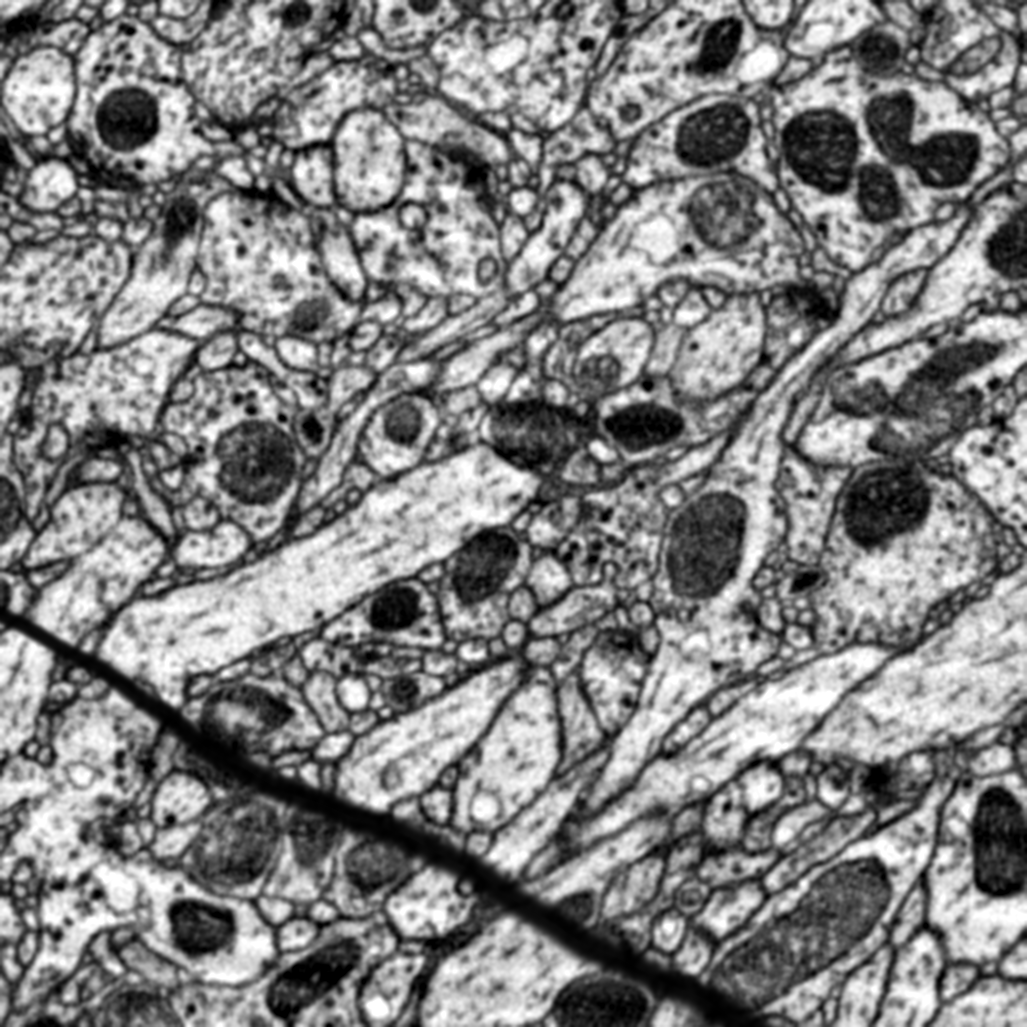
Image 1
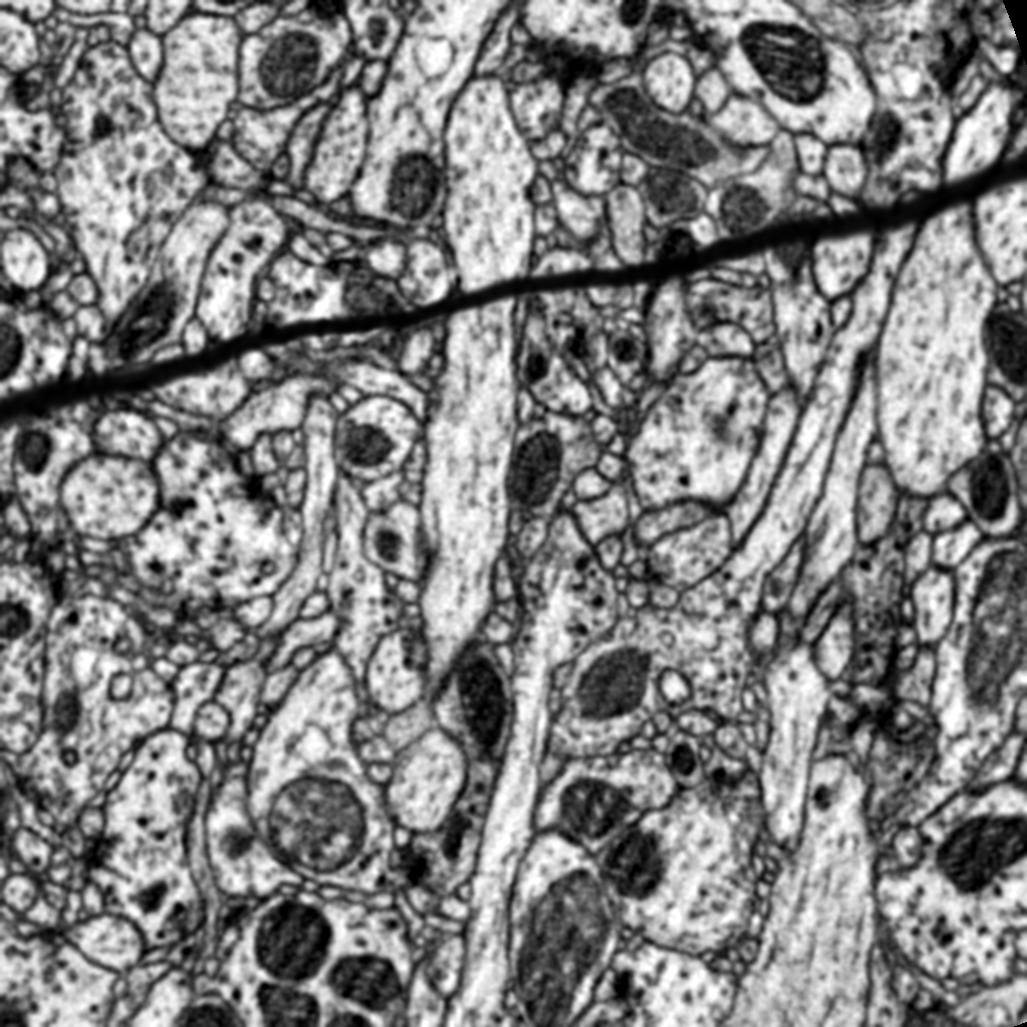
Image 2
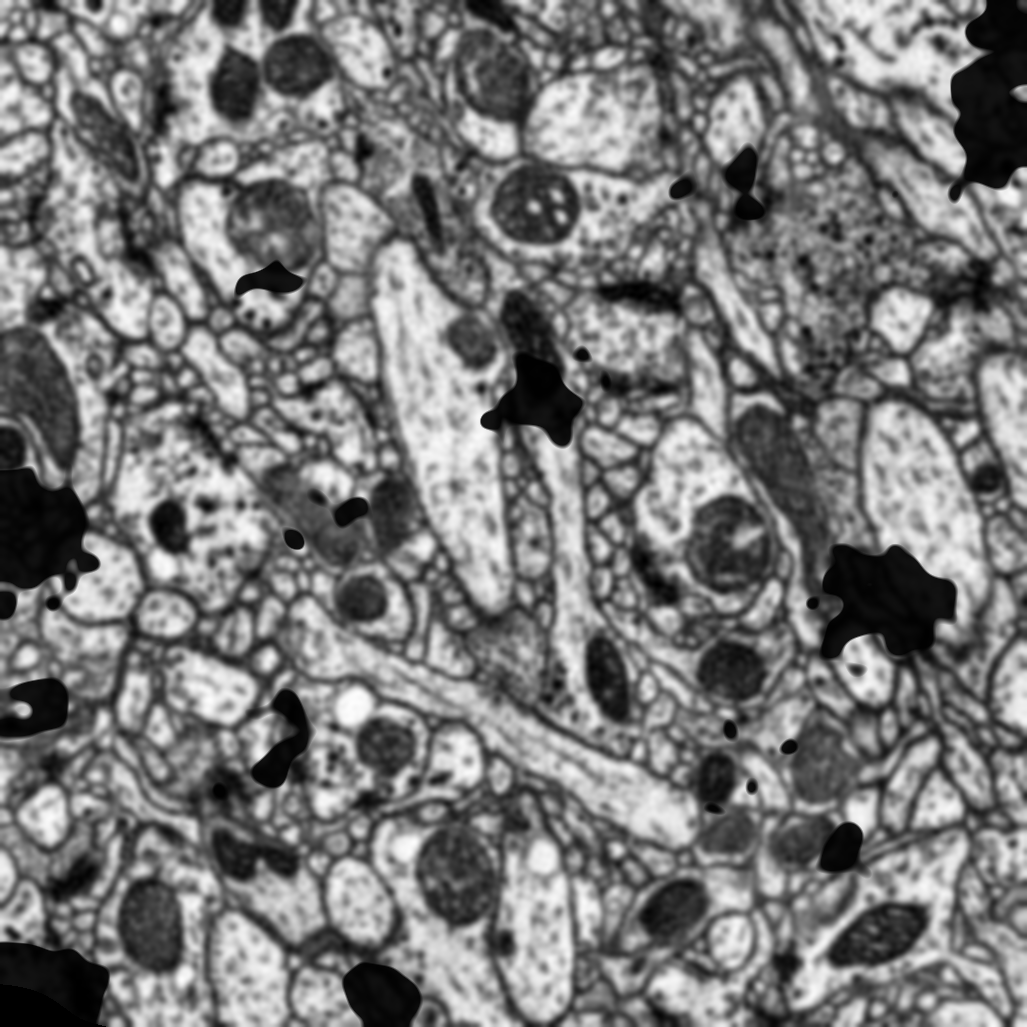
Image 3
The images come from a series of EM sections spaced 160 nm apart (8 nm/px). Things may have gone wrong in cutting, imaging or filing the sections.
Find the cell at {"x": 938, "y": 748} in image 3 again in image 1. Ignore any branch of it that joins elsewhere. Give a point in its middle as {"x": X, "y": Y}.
{"x": 300, "y": 932}

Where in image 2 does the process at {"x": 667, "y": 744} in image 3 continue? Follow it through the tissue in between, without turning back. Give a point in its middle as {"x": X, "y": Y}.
{"x": 627, "y": 212}

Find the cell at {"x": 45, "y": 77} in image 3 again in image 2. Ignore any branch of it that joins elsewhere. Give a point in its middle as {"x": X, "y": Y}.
{"x": 169, "y": 995}

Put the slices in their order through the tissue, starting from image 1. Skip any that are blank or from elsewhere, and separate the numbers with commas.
1, 2, 3

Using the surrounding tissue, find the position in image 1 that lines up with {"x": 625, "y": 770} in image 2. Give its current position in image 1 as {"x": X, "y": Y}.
{"x": 793, "y": 522}

